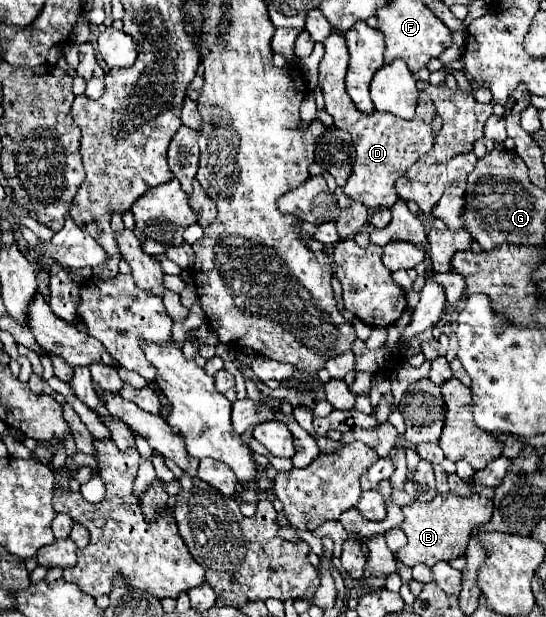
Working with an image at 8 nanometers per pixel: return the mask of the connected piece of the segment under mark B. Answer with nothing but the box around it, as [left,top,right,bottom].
[394,492,492,568]

